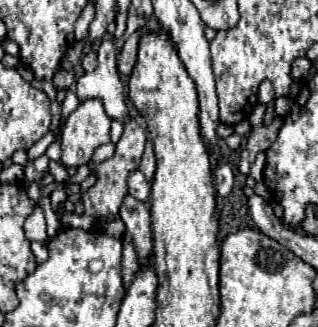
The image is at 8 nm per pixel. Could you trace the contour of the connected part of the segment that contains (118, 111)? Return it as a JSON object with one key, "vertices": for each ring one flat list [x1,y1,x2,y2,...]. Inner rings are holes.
{"vertices":[[103,40,97,56,97,68,77,80,77,98,79,102,85,102,85,98,99,98,111,120,125,122,129,118,129,110,125,104,125,84,117,72,115,44,111,40]]}

